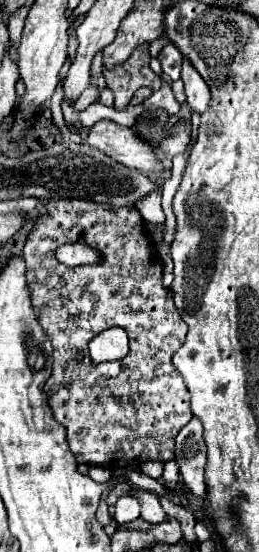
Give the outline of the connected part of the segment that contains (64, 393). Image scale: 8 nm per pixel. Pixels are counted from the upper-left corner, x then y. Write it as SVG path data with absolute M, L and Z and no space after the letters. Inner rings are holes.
M54 200L46 202L46 210L48 212L36 222L24 244L24 262L38 324L48 334L54 348L52 376L44 386L52 416L66 428L68 446L78 464L120 470L146 460L168 462L174 458L174 438L178 430L192 420L190 394L180 372L172 364L172 354L182 346L188 326L174 306L170 290L162 286L162 264L148 244L142 218L136 208L98 206L86 200ZM82 234L90 246L100 250L100 260L80 268L60 264L54 258L54 248ZM112 326L120 326L128 332L130 352L122 360L94 364L88 354L88 342Z

